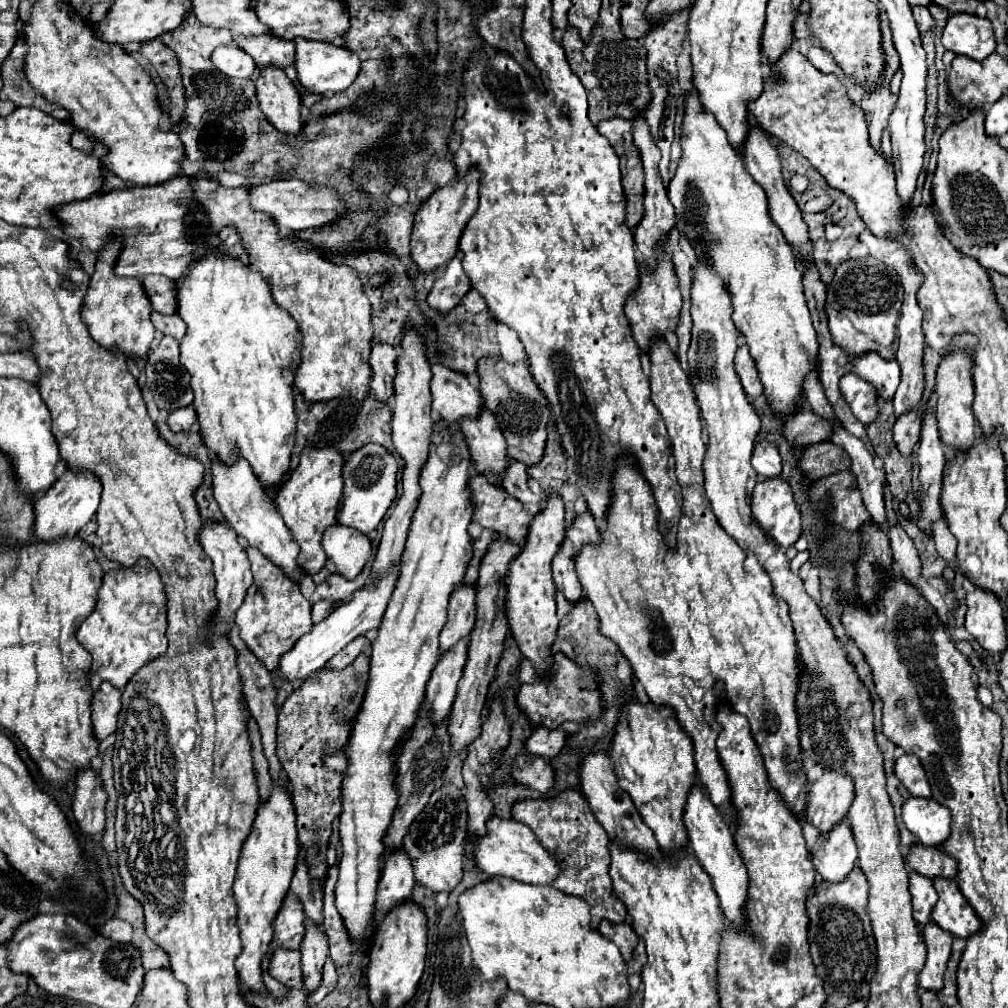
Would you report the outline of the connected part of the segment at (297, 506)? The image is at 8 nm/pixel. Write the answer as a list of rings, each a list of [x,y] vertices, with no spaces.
[[[309,446],[301,452],[301,462],[287,480],[287,484],[277,494],[277,510],[285,520],[285,526],[295,536],[297,544],[301,546],[297,562],[309,572],[317,574],[327,556],[321,548],[321,536],[325,528],[333,526],[337,522],[337,508],[341,502],[341,490],[343,490],[343,464],[345,458],[337,452],[337,448],[317,448]]]

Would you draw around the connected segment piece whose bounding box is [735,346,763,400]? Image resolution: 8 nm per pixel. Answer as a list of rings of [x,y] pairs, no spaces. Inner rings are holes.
[[[741,346],[737,350],[737,356],[735,356],[735,370],[737,370],[737,376],[743,384],[743,390],[745,394],[755,400],[763,394],[763,388],[761,388],[761,382],[759,382],[759,376],[757,376],[757,368],[755,368],[755,362],[753,358],[749,356],[749,350],[747,346]]]

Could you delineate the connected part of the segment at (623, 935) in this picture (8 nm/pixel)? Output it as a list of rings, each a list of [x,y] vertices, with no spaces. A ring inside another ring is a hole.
[[[615,924],[615,926],[613,926],[613,936],[611,936],[611,940],[619,946],[621,956],[623,956],[625,960],[631,960],[633,950],[635,950],[635,946],[637,946],[637,942],[639,942],[637,934],[633,932],[633,928],[631,928],[629,924]]]

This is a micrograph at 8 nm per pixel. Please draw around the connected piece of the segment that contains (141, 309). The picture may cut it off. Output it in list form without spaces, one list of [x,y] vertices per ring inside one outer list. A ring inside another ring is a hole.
[[[109,244],[105,252],[97,254],[97,266],[91,276],[91,286],[85,296],[83,320],[89,326],[91,336],[107,350],[117,348],[125,356],[145,356],[151,350],[151,342],[155,338],[155,328],[151,324],[153,308],[149,304],[149,296],[145,296],[145,288],[141,288],[141,280],[137,278],[119,278],[113,272],[113,264],[117,264],[117,244]]]

